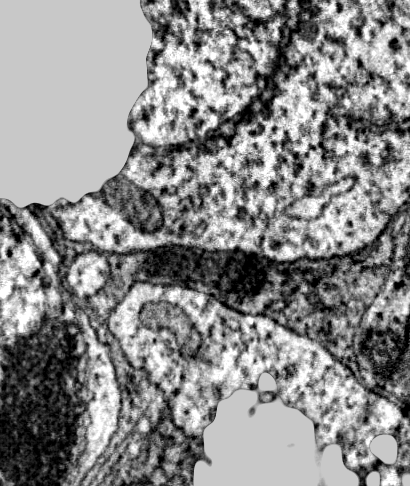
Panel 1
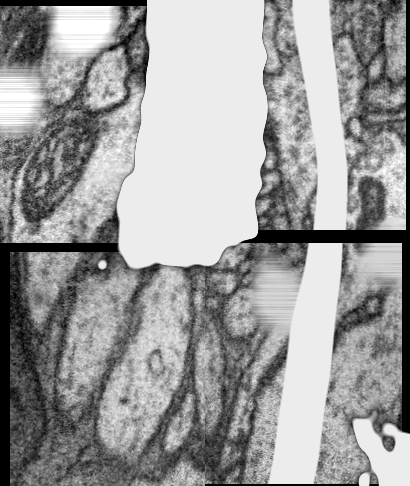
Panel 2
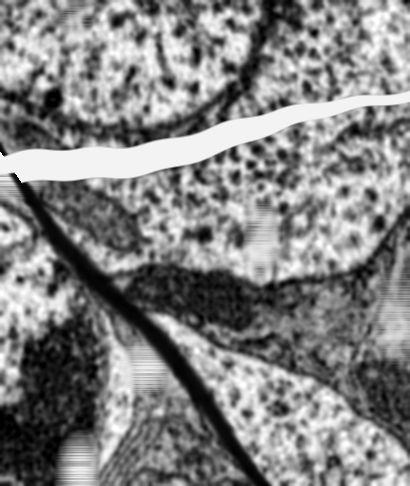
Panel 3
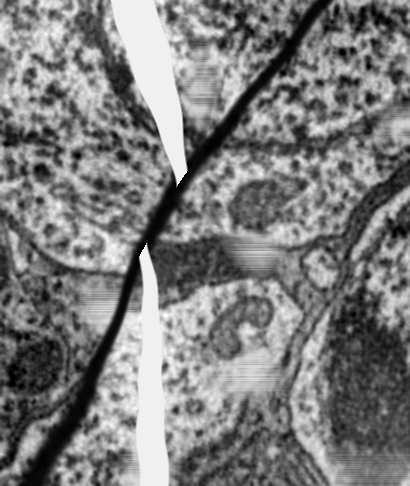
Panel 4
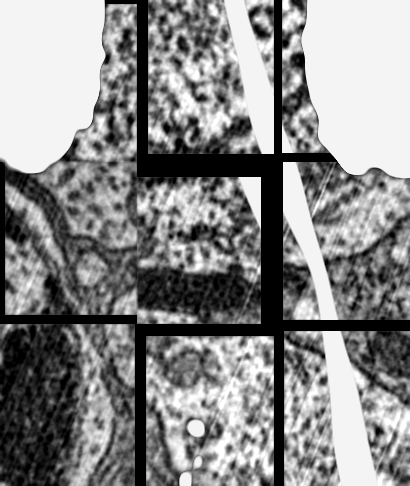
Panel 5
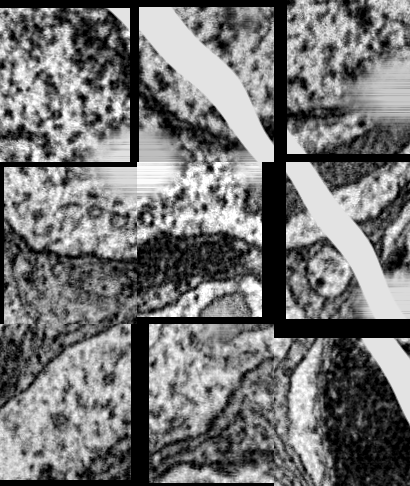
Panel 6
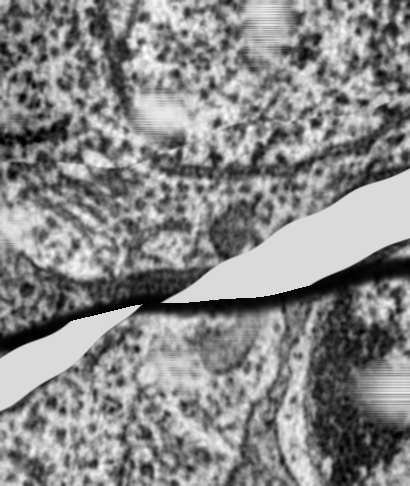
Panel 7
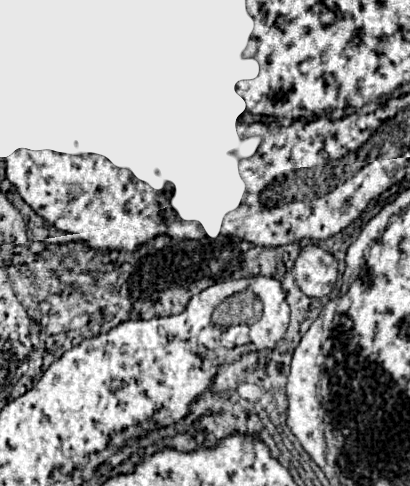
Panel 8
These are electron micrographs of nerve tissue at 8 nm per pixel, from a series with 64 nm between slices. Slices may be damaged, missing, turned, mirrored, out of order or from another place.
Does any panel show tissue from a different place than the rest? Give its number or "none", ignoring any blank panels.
2

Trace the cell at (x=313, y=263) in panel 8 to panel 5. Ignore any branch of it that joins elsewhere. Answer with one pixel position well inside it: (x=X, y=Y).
(x=92, y=269)

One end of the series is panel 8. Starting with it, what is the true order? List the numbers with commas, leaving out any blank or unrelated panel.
8, 6, 3, 1, 4, 5, 7

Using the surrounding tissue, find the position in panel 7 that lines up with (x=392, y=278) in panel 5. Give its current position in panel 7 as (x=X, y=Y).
(x=13, y=293)

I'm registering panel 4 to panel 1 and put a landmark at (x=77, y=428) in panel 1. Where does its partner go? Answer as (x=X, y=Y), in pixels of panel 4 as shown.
(x=335, y=422)

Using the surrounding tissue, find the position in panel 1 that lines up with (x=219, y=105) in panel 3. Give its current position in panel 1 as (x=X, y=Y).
(x=232, y=113)

